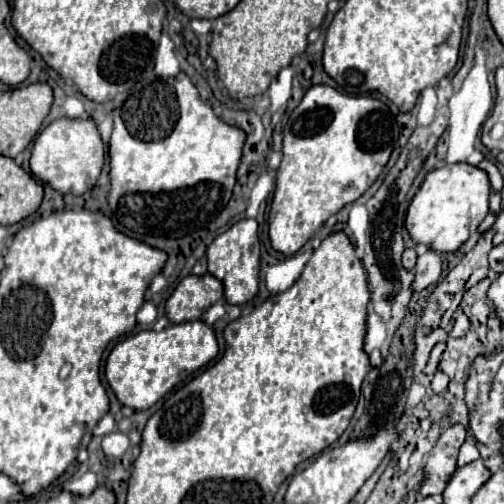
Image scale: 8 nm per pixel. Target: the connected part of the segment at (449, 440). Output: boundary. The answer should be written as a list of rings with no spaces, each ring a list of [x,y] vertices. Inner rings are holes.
[[[449,426],[441,432],[433,450],[425,456],[423,464],[423,496],[441,496],[449,478],[457,468],[457,454],[461,444],[465,442],[465,428],[463,426]]]

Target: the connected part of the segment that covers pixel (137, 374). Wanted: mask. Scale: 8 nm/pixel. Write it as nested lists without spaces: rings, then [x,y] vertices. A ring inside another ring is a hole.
[[[203,320],[171,324],[161,332],[145,330],[127,336],[111,350],[105,362],[105,378],[123,406],[133,410],[147,410],[187,374],[193,374],[201,366],[209,364],[217,352],[219,348],[215,332]]]

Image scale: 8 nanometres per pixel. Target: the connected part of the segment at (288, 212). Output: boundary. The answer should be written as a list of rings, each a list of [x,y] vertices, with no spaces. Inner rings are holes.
[[[311,86],[301,104],[289,116],[283,130],[283,160],[277,170],[277,188],[269,212],[269,238],[277,252],[295,254],[319,230],[319,226],[345,204],[355,202],[381,174],[399,138],[391,110],[373,96],[345,96],[331,86]]]

